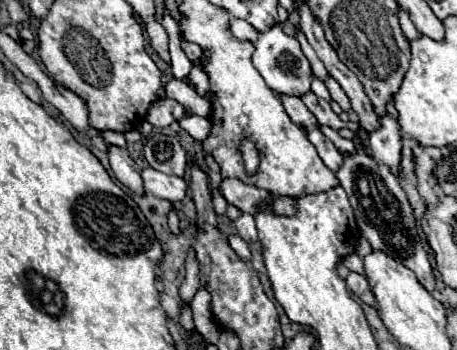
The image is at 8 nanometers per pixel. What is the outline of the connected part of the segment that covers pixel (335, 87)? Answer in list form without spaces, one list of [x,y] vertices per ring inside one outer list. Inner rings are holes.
[[[328,76],[324,80],[324,83],[329,90],[331,98],[340,105],[344,112],[348,112],[348,110],[351,109],[351,104],[338,82],[336,82],[331,76]]]

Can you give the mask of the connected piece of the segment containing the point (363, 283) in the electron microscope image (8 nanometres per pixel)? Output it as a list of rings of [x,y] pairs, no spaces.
[[[352,272],[352,274],[346,278],[346,284],[348,284],[348,288],[350,288],[356,296],[360,296],[366,304],[370,304],[370,306],[376,308],[376,298],[374,298],[374,292],[370,290],[370,284],[368,284],[366,276]]]

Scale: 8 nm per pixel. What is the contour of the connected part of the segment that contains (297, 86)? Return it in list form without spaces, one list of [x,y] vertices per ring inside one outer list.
[[[274,24],[270,30],[258,34],[258,42],[254,44],[254,48],[256,50],[252,54],[252,62],[266,80],[266,84],[270,86],[270,90],[274,90],[278,96],[298,96],[298,98],[310,92],[310,82],[312,82],[310,64],[304,52],[300,50],[300,42],[296,38],[284,34],[284,30],[278,24]]]

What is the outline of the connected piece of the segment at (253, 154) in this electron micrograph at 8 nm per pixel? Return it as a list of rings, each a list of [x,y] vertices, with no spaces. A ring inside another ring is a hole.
[[[242,140],[240,150],[242,150],[242,156],[244,156],[246,170],[248,170],[250,174],[254,174],[256,168],[258,168],[258,160],[260,160],[260,154],[258,154],[258,150],[254,148],[254,142],[252,142],[252,140]]]

